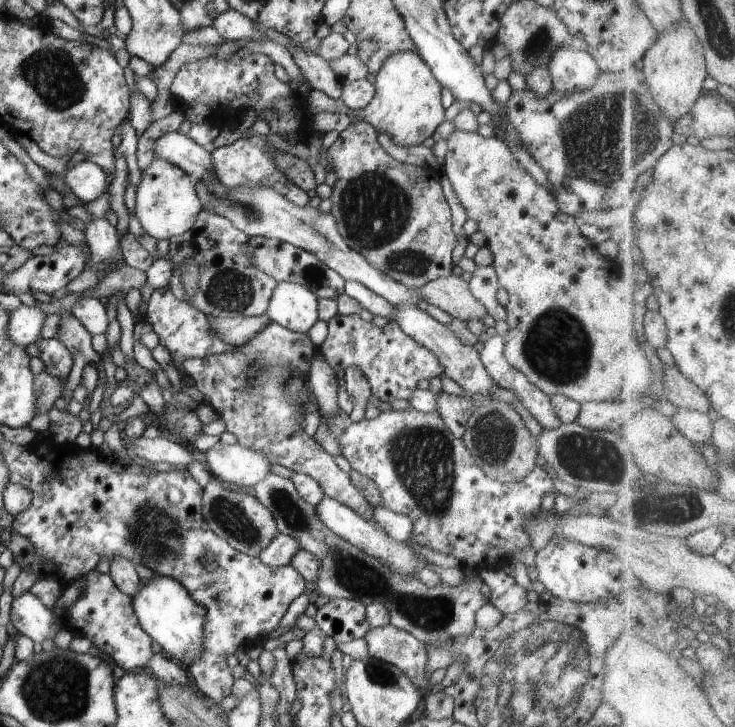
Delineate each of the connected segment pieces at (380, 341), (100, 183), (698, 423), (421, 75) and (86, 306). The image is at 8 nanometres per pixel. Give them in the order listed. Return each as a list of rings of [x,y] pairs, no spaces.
[[[336,314],[327,324],[328,336],[318,348],[325,362],[336,374],[352,366],[360,368],[371,386],[372,395],[380,398],[381,402],[410,402],[420,380],[433,382],[444,373],[440,358],[407,336],[395,321],[390,320],[384,328],[378,328],[359,315]]]
[[[86,160],[66,170],[65,178],[71,192],[85,204],[98,200],[110,186],[107,173],[98,164]]]
[[[680,409],[673,420],[678,429],[694,443],[713,444],[715,420],[710,418],[707,413]]]
[[[394,52],[380,68],[374,82],[375,96],[364,110],[352,112],[358,120],[368,122],[380,134],[388,134],[398,146],[417,146],[432,137],[445,119],[441,102],[443,87],[432,75],[418,52]]]
[[[78,298],[70,313],[92,336],[106,334],[109,328],[107,308],[96,298]]]

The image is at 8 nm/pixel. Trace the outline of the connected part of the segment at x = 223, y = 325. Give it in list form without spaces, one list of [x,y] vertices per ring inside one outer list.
[[[267,314],[258,317],[235,317],[232,319],[222,319],[214,317],[212,320],[212,330],[214,336],[224,340],[230,346],[246,344],[264,324],[271,322]]]

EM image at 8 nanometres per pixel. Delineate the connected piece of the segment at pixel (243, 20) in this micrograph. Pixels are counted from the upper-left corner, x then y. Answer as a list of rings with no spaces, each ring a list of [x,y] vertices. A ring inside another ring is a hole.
[[[229,9],[214,18],[212,28],[215,28],[225,40],[236,42],[236,40],[258,41],[263,34],[258,26],[246,16],[239,14],[236,10]]]

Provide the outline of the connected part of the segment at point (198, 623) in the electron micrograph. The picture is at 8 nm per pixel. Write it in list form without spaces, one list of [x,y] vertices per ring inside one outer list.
[[[154,575],[152,580],[142,581],[138,594],[131,598],[138,624],[150,636],[151,641],[160,644],[163,654],[185,668],[200,658],[204,650],[203,625],[206,622],[206,610],[202,604],[196,604],[176,580]]]

